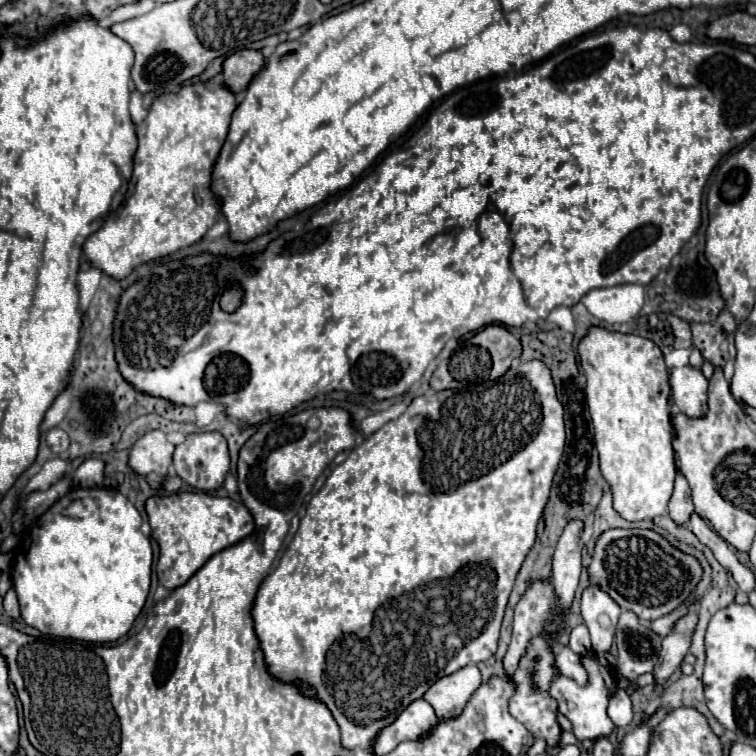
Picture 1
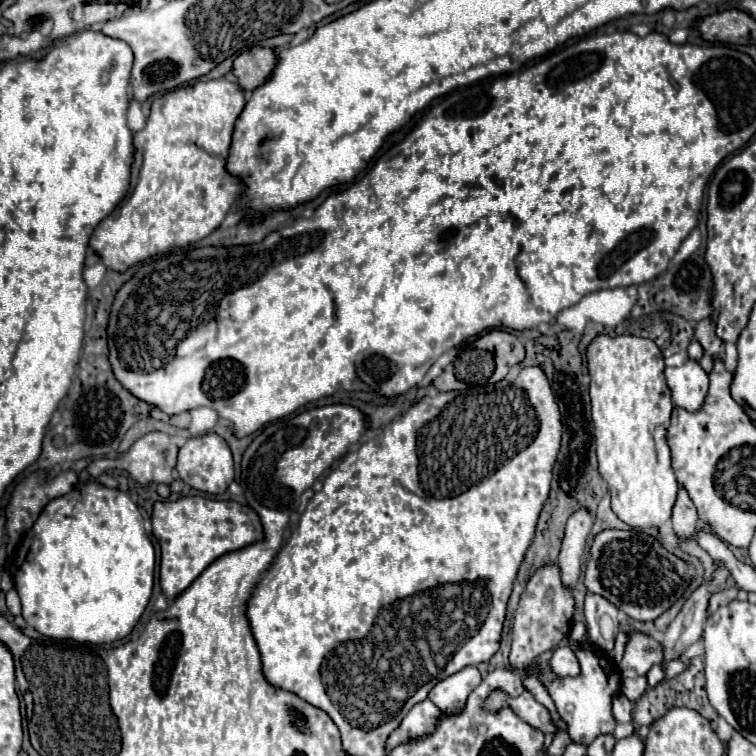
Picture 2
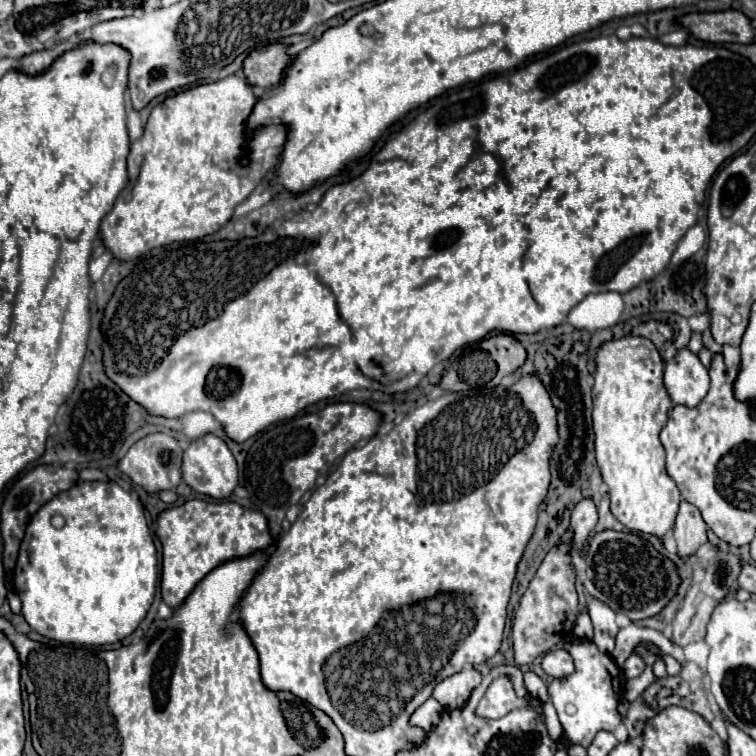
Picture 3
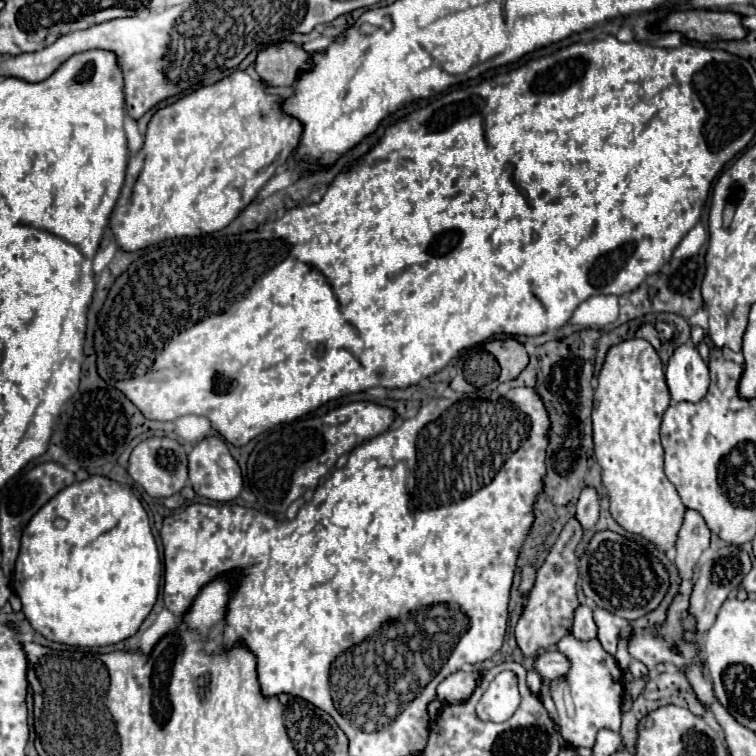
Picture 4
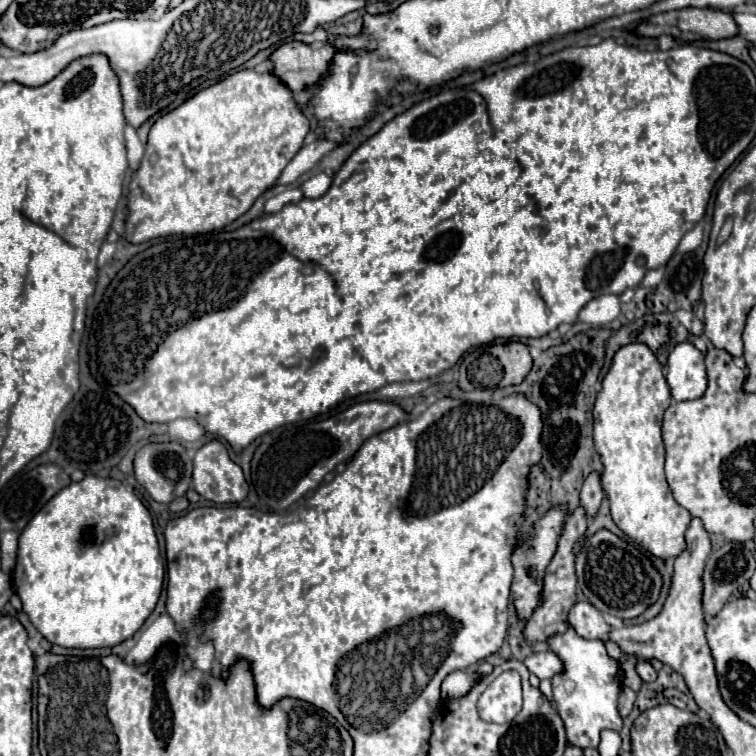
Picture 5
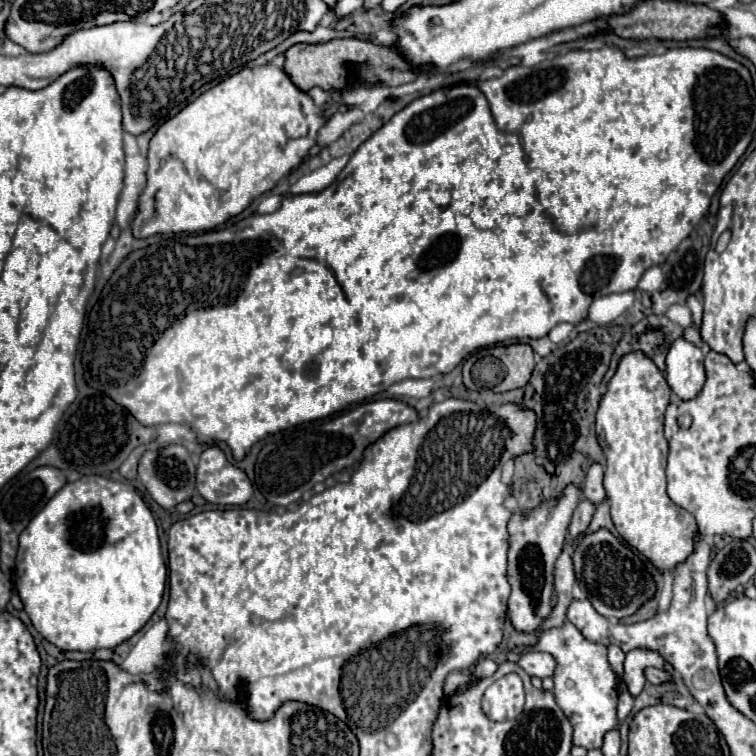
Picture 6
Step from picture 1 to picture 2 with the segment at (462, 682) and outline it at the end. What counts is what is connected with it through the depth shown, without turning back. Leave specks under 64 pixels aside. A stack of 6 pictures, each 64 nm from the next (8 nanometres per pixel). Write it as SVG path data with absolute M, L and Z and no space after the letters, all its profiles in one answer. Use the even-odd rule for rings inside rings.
M466 666L460 672L440 680L432 692L428 694L428 698L440 708L442 714L456 714L462 712L466 706L466 698L468 694L480 684L480 672L474 666Z

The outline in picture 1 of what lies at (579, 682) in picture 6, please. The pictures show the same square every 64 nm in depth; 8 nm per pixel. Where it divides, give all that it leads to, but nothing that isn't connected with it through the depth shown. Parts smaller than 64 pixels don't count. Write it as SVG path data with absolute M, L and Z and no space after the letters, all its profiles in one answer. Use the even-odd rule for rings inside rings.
M584 656L582 658L582 664L586 666L588 670L588 684L586 686L578 686L574 680L570 678L564 678L564 676L558 676L554 682L552 682L552 696L558 700L558 708L560 708L560 714L564 714L570 722L572 722L572 732L578 740L598 740L602 736L610 736L610 732L614 730L614 722L608 718L606 714L606 708L608 708L608 698L610 698L610 692L614 690L614 676L612 672L608 672L606 668L602 668L594 656Z

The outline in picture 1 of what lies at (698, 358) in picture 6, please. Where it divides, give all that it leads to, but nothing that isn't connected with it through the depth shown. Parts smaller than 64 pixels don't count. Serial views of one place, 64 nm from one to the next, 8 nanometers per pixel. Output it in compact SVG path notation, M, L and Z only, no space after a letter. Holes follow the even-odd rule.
M692 366L672 368L670 370L670 386L672 386L672 400L678 412L686 414L688 418L700 418L708 412L708 380L704 374Z

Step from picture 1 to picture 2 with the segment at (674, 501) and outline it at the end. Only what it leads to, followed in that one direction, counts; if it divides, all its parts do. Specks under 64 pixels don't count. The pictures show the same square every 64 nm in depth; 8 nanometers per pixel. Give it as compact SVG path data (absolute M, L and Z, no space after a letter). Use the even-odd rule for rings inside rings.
M682 486L678 488L678 498L676 498L676 504L672 508L672 526L674 526L674 532L682 538L694 536L698 530L696 506L692 504L688 492L684 492Z

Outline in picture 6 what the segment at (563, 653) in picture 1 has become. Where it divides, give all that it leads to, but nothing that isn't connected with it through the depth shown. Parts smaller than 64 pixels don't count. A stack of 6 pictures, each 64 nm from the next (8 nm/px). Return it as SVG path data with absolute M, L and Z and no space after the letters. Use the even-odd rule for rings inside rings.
M528 652L520 658L518 662L530 676L538 676L538 678L548 678L554 674L556 670L556 660L552 654L546 652Z

